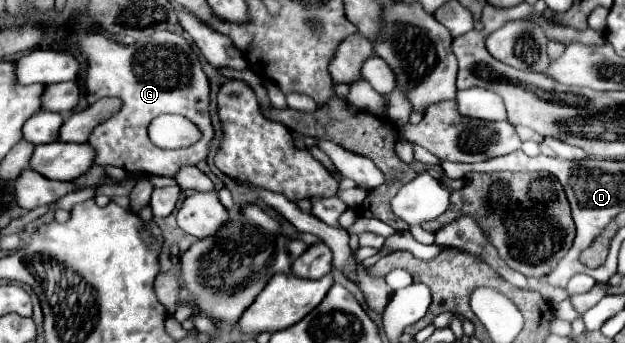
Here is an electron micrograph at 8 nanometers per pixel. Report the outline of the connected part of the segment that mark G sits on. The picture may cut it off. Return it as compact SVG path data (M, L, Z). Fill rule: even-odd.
M157 31L149 37L137 39L133 45L125 47L105 37L103 33L79 33L77 47L87 59L85 73L85 101L93 105L103 97L121 99L121 109L97 125L89 137L89 143L95 149L97 165L115 165L125 171L143 171L155 175L167 175L179 171L179 167L197 165L209 155L211 141L215 139L215 129L209 115L211 105L211 87L207 75L201 69L197 53L189 43L171 31ZM163 113L179 113L193 121L203 137L199 143L187 149L165 151L155 147L149 141L147 127L153 117Z

